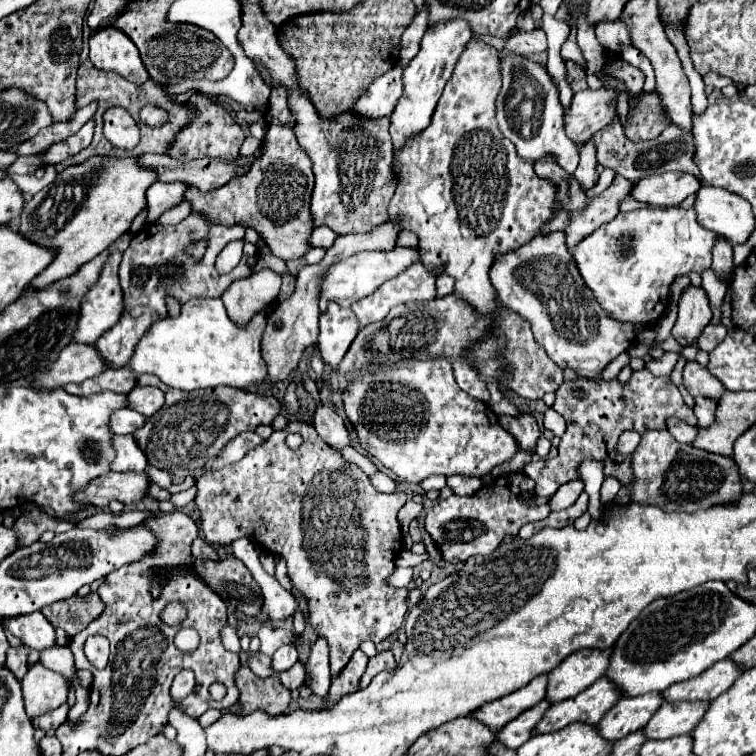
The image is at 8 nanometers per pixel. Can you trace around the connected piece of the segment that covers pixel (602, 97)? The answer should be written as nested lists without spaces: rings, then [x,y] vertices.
[[[584,89],[574,95],[570,111],[564,117],[566,133],[572,141],[586,143],[594,131],[604,129],[616,117],[620,117],[616,89]]]

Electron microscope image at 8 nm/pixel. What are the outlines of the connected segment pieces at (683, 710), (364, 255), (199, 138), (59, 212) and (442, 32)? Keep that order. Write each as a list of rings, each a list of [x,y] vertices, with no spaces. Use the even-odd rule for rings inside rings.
[[[676,701],[664,703],[654,715],[652,721],[644,727],[648,739],[668,739],[676,735],[692,733],[700,717],[704,717],[708,701]]]
[[[394,247],[390,251],[362,251],[356,253],[336,265],[330,267],[330,271],[324,275],[322,281],[322,293],[320,293],[320,309],[324,311],[328,301],[338,301],[344,307],[350,307],[354,301],[368,297],[374,293],[382,283],[398,277],[402,271],[406,271],[410,265],[420,263],[420,249],[418,247]]]
[[[194,95],[190,99],[190,103],[194,103],[198,107],[198,117],[196,121],[192,121],[192,125],[180,133],[180,137],[176,137],[176,145],[172,151],[168,151],[168,155],[180,159],[180,161],[192,161],[192,159],[200,159],[200,157],[222,157],[222,159],[234,159],[242,147],[244,141],[244,129],[234,121],[234,117],[220,105],[214,103],[210,97],[204,95]]]
[[[94,155],[84,163],[70,165],[56,175],[56,179],[38,191],[26,205],[20,217],[20,231],[26,233],[30,241],[38,241],[44,247],[56,249],[56,259],[48,269],[44,269],[30,285],[50,285],[54,279],[68,277],[76,271],[76,267],[88,263],[92,257],[108,249],[122,233],[130,231],[130,225],[138,213],[146,209],[146,191],[152,183],[158,181],[158,173],[152,167],[142,167],[138,163],[140,157],[106,157]]]
[[[446,19],[430,25],[422,37],[420,51],[418,55],[408,63],[404,71],[404,95],[400,97],[392,117],[390,117],[390,135],[394,141],[394,151],[402,147],[410,137],[420,133],[428,123],[434,113],[434,107],[442,95],[442,89],[452,75],[456,57],[460,55],[460,49],[472,39],[472,31],[468,21],[464,19]]]

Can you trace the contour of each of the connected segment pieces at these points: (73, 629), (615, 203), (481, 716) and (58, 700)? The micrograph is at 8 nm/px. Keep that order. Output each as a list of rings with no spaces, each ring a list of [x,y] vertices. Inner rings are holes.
[[[88,593],[86,597],[70,597],[64,601],[56,601],[42,609],[42,615],[54,625],[68,633],[68,637],[78,635],[86,629],[100,613],[104,611],[104,601],[98,593]]]
[[[616,175],[612,185],[602,195],[598,195],[596,199],[590,199],[590,205],[586,211],[572,211],[570,225],[566,227],[568,249],[574,249],[578,241],[588,237],[600,225],[614,219],[620,213],[620,203],[632,193],[632,187],[634,187],[632,181]]]
[[[540,675],[536,677],[536,681],[530,681],[526,687],[518,689],[516,693],[510,693],[502,699],[496,699],[480,707],[472,717],[486,723],[492,729],[500,729],[508,721],[518,717],[518,713],[524,713],[532,705],[540,703],[546,695],[546,687],[548,687],[548,675]]]
[[[36,663],[34,667],[28,669],[22,681],[22,693],[24,693],[26,715],[38,717],[44,715],[46,711],[60,707],[66,701],[68,685],[62,675]]]

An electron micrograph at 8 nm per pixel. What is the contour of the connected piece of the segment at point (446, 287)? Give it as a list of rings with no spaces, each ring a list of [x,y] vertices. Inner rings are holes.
[[[440,277],[436,281],[436,297],[446,297],[446,295],[452,293],[452,289],[454,289],[452,277]]]

